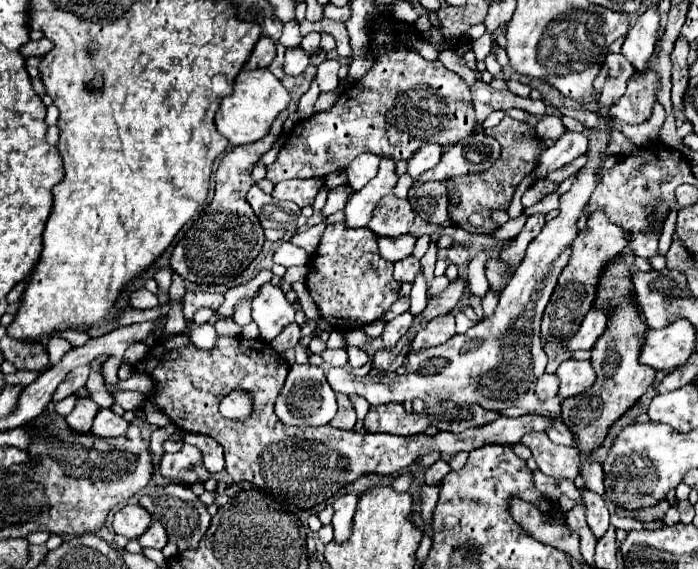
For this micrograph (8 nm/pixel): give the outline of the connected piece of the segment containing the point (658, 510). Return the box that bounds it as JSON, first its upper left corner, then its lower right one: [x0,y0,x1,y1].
[624,501,670,521]

